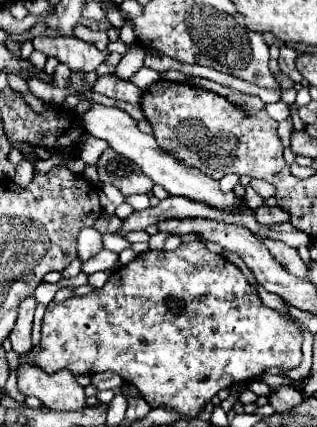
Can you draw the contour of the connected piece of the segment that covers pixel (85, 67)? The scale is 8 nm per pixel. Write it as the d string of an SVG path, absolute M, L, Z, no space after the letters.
M38 35L34 37L34 49L44 51L46 55L58 57L60 63L68 65L72 71L94 71L100 63L104 63L106 51L98 51L92 43L86 43L74 35Z

